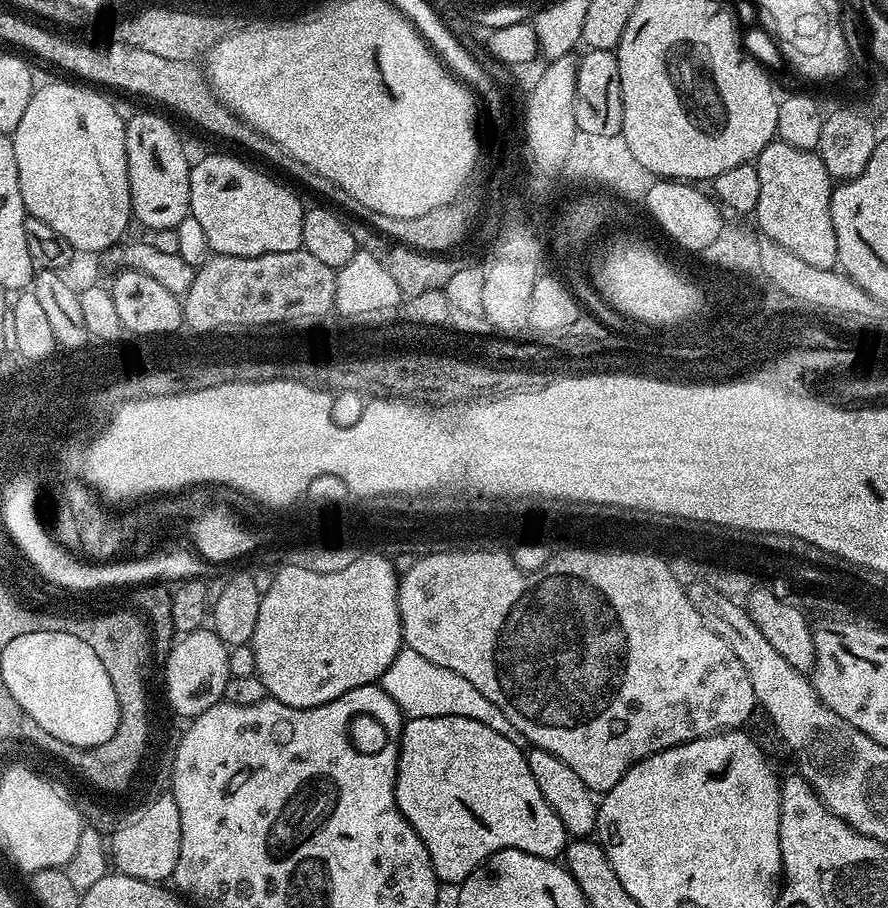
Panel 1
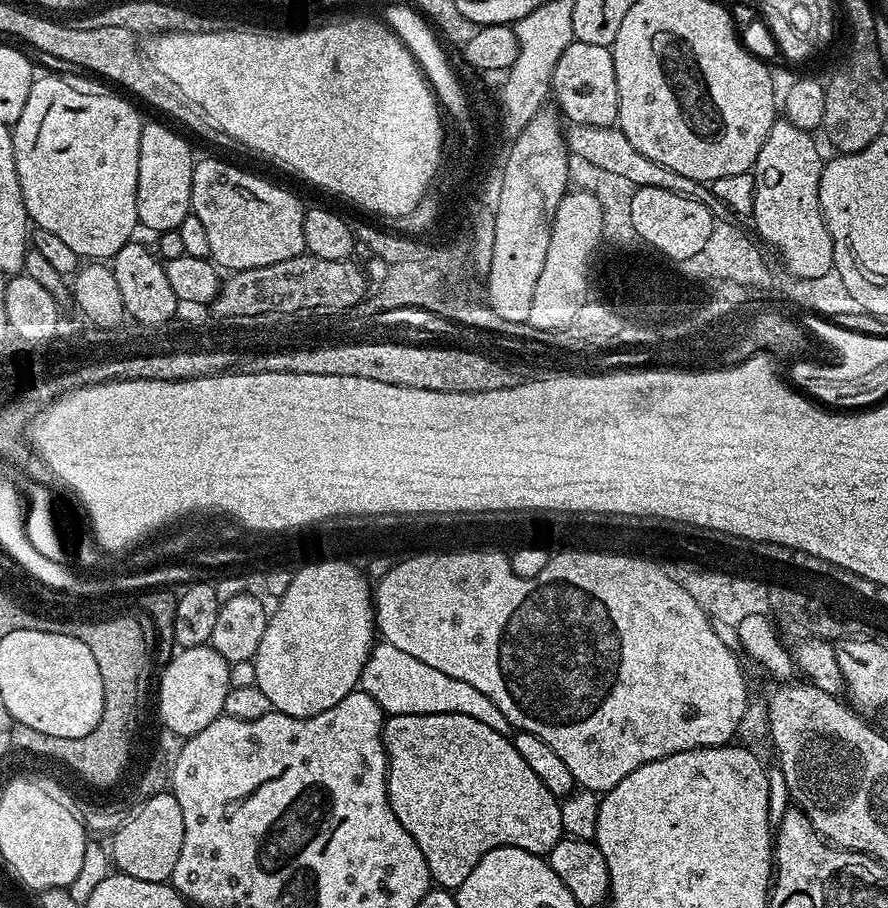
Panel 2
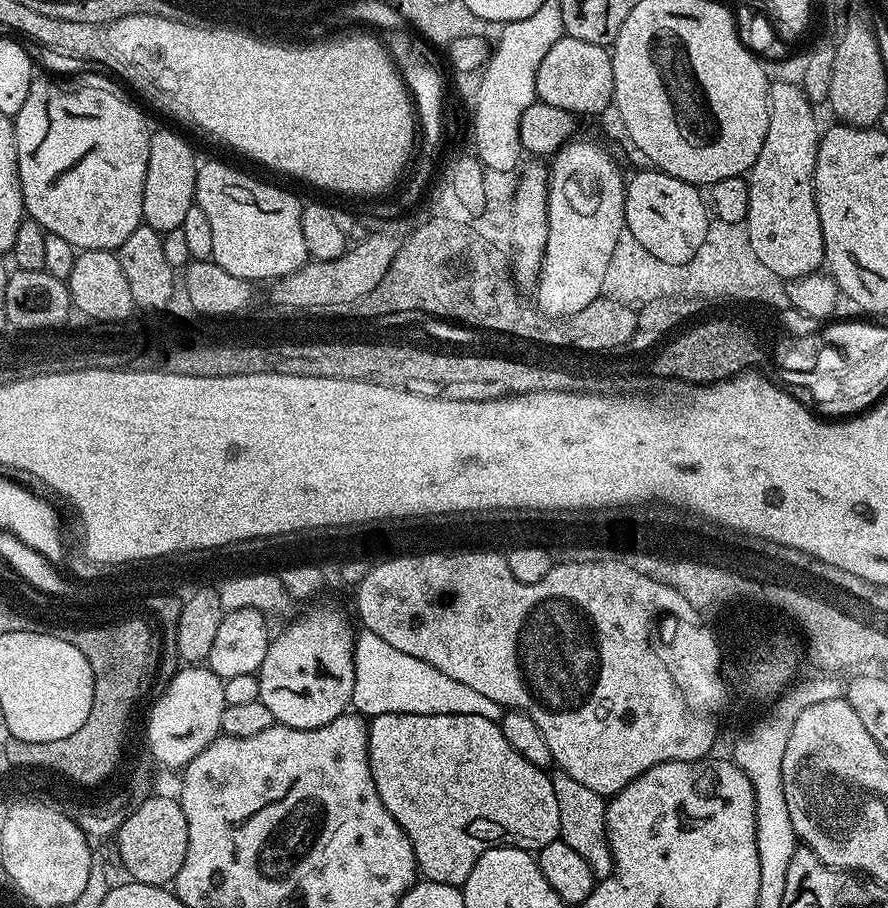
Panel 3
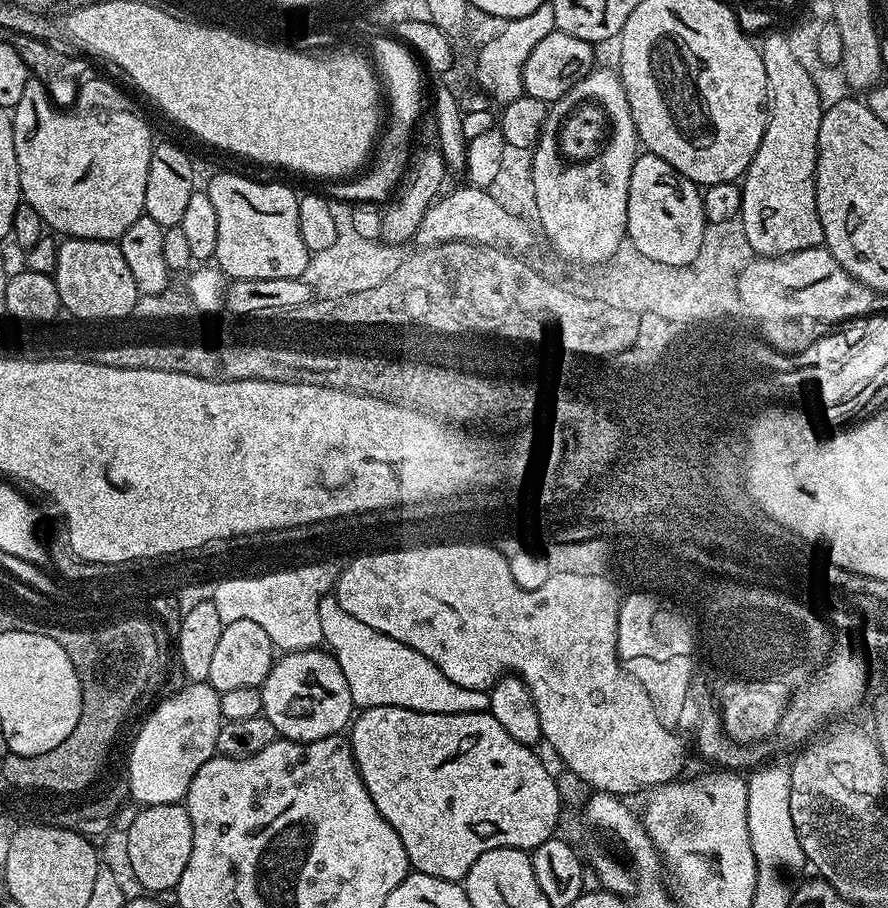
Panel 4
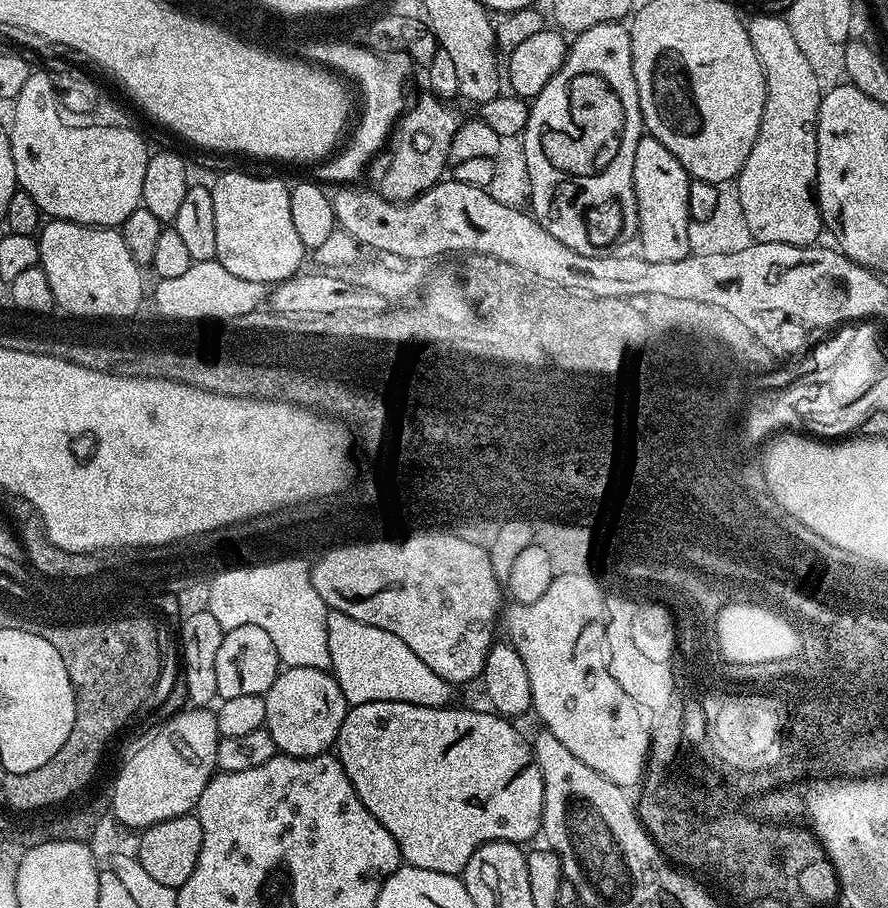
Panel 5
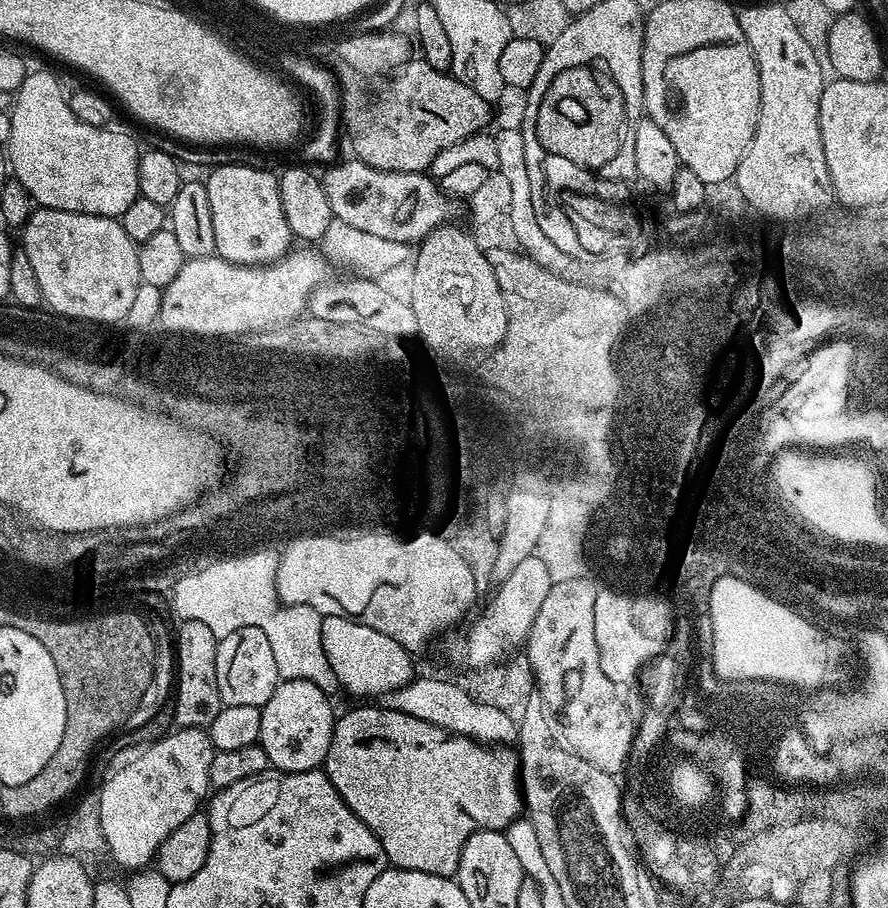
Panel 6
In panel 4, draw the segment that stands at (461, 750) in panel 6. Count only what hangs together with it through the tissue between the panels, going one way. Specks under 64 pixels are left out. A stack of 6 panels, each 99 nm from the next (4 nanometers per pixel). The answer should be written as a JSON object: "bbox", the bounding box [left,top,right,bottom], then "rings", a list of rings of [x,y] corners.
{"bbox":[350,706,560,881],"rings":[[[374,706],[365,708],[351,721],[350,743],[354,760],[360,771],[362,782],[374,798],[374,806],[378,806],[378,814],[394,826],[394,834],[402,838],[402,846],[406,850],[406,858],[409,865],[415,871],[422,874],[430,874],[430,878],[442,878],[443,880],[463,881],[464,876],[482,858],[486,850],[498,850],[499,848],[522,848],[531,850],[542,846],[542,842],[553,839],[557,835],[556,823],[560,820],[560,788],[556,785],[554,777],[548,773],[548,768],[535,756],[533,749],[522,742],[514,742],[506,730],[502,730],[498,718],[494,718],[491,712],[467,712],[466,714],[430,714],[418,710],[406,710],[398,706]]]}

